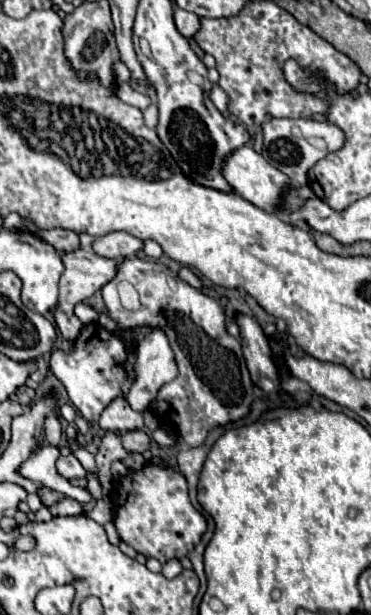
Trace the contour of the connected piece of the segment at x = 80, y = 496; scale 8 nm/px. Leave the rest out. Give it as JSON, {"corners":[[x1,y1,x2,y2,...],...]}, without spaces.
{"corners":[[42,446,42,448,38,448,38,450,22,464,20,472,22,472,26,478,38,482,40,486,50,488,50,490,56,490,56,492,60,492,62,496,68,496,68,498,72,498,72,500,78,500,80,504,92,502,94,498,92,498,92,494,90,494,88,488,72,486,62,474,58,474,58,470,56,470,56,466,54,466,54,462,56,462,58,456,60,456,60,452,58,452,56,446]]}

